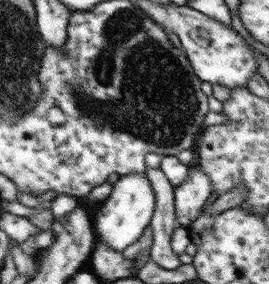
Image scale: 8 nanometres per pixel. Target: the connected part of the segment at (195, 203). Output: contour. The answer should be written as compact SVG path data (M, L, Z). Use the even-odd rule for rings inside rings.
M195 160L188 166L189 174L183 184L174 188L174 209L177 226L188 228L203 212L203 204L213 194L211 179Z

